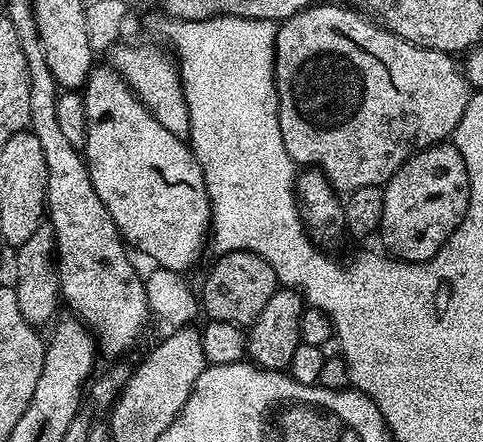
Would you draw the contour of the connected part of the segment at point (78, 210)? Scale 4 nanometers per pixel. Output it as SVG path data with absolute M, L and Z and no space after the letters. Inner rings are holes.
M30 29L19 32L18 38L20 39L20 47L24 51L24 59L28 63L28 75L30 76L30 90L28 91L28 107L30 108L30 123L28 126L29 132L36 135L36 139L40 139L40 148L44 150L44 167L46 168L46 213L48 214L48 223L54 229L54 247L56 250L56 260L58 263L58 287L60 290L61 300L64 305L71 309L73 316L77 320L81 321L91 333L94 334L94 339L99 350L102 349L106 353L111 353L112 356L118 357L125 349L130 349L138 341L138 336L142 333L142 328L146 325L146 320L152 317L149 301L146 298L145 285L143 274L138 274L134 270L134 265L130 262L130 257L127 246L124 244L121 233L118 232L116 223L112 219L112 215L108 215L108 211L104 207L104 203L100 199L100 195L96 195L96 187L92 187L92 179L90 178L90 172L86 169L86 163L83 154L80 152L79 146L68 143L68 138L62 134L60 123L56 120L56 103L60 96L60 90L57 81L55 81L52 71L48 67L48 59L44 55L44 47L42 46L42 40L37 30ZM86 265L118 265L114 269L114 273L82 273L86 269Z

